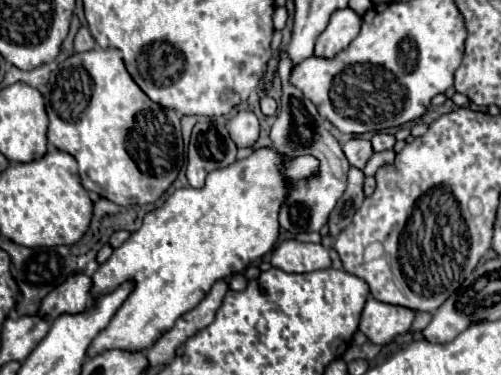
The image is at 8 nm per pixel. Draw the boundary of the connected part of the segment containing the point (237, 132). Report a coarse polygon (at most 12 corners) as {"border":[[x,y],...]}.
{"border":[[241,110],[227,122],[239,148],[259,138],[259,120],[251,110]]}

